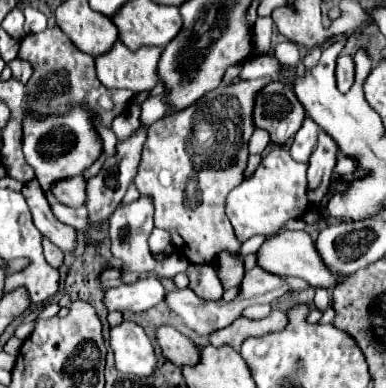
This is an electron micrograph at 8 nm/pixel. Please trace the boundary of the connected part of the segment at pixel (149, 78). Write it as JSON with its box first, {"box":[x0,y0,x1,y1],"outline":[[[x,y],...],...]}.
{"box":[95,41,159,91],"outline":[[[115,41],[111,51],[95,57],[97,77],[107,89],[151,91],[159,83],[155,73],[159,55],[159,47],[139,47],[139,51],[131,51],[121,41]]]}

